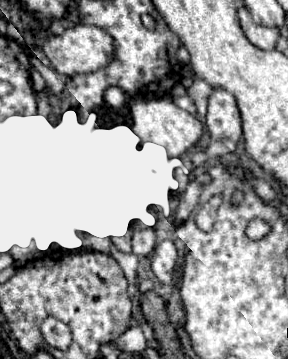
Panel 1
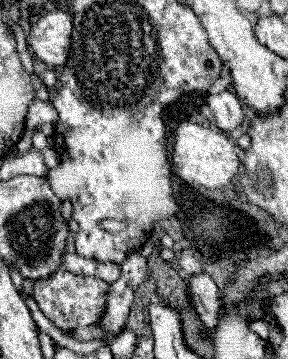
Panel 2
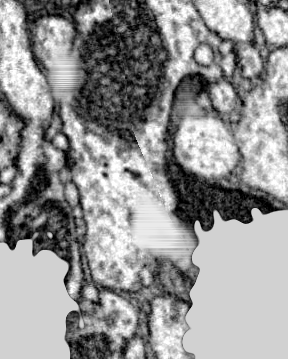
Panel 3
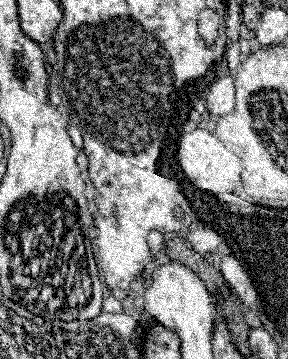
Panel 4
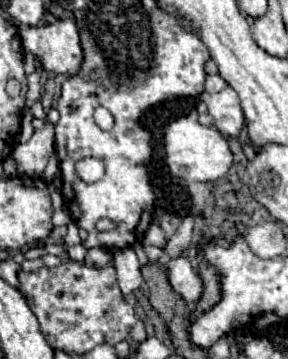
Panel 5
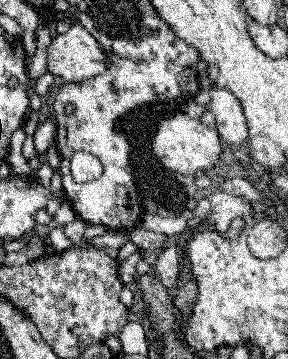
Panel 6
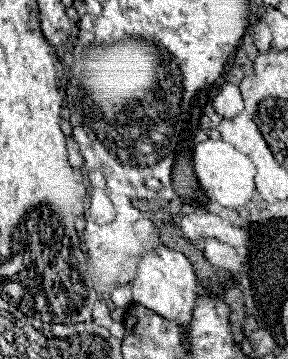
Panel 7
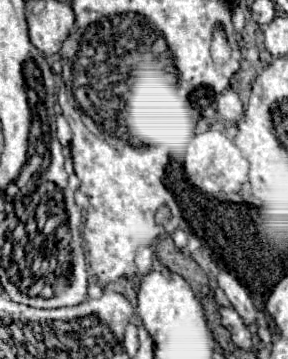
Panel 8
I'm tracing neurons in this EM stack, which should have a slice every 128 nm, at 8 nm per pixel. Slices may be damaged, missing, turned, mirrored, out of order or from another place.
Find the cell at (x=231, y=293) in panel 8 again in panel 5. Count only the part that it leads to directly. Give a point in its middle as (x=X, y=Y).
(x=260, y=349)

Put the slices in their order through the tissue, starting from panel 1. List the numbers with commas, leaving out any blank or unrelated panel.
1, 6, 5, 2, 3, 8, 4, 7

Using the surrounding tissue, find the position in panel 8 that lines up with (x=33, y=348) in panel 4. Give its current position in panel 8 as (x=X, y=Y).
(x=22, y=342)

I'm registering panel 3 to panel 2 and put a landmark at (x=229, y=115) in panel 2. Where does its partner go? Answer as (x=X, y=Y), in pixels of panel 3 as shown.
(x=225, y=103)

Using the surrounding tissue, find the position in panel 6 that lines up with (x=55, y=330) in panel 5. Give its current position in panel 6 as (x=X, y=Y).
(x=55, y=330)

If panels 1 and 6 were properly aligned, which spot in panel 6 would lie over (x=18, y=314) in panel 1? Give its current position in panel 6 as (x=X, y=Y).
(x=10, y=305)

